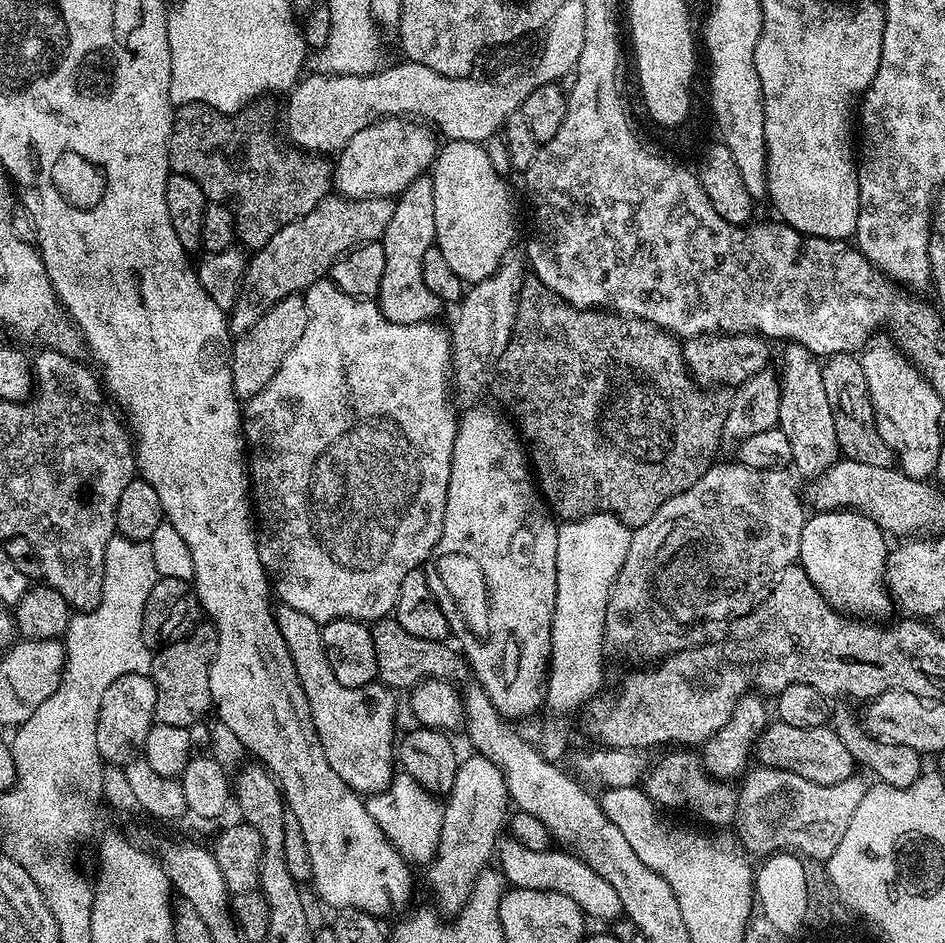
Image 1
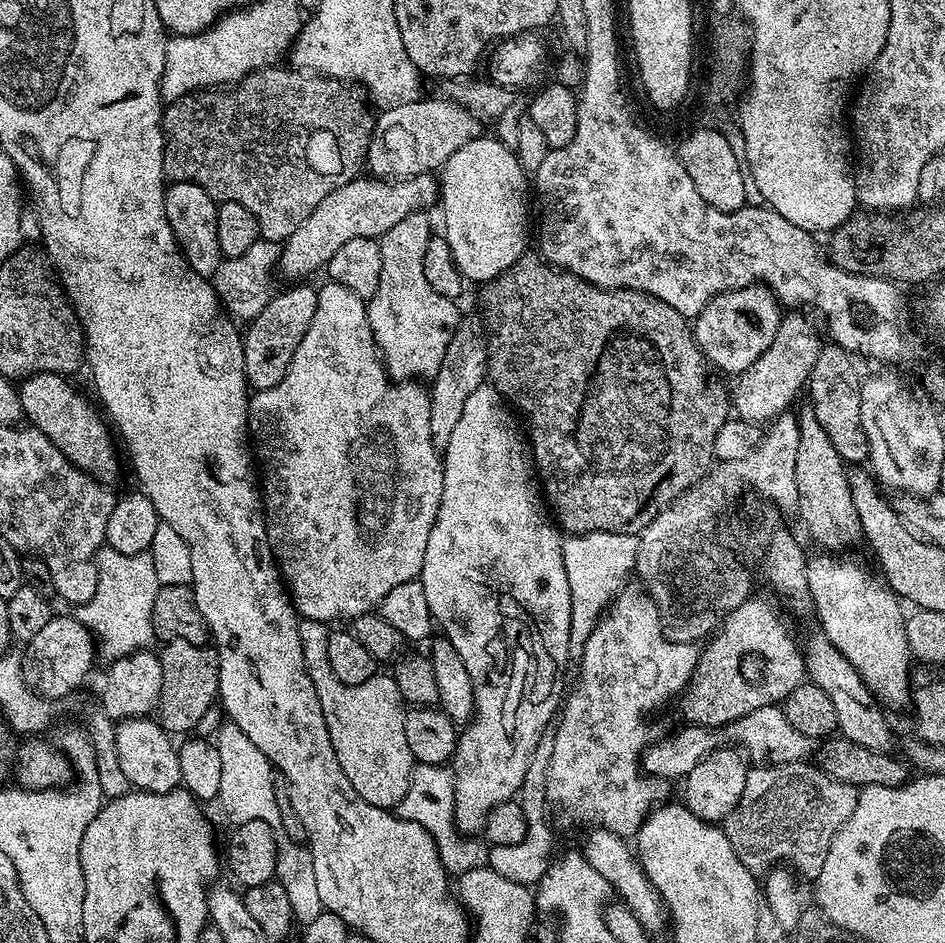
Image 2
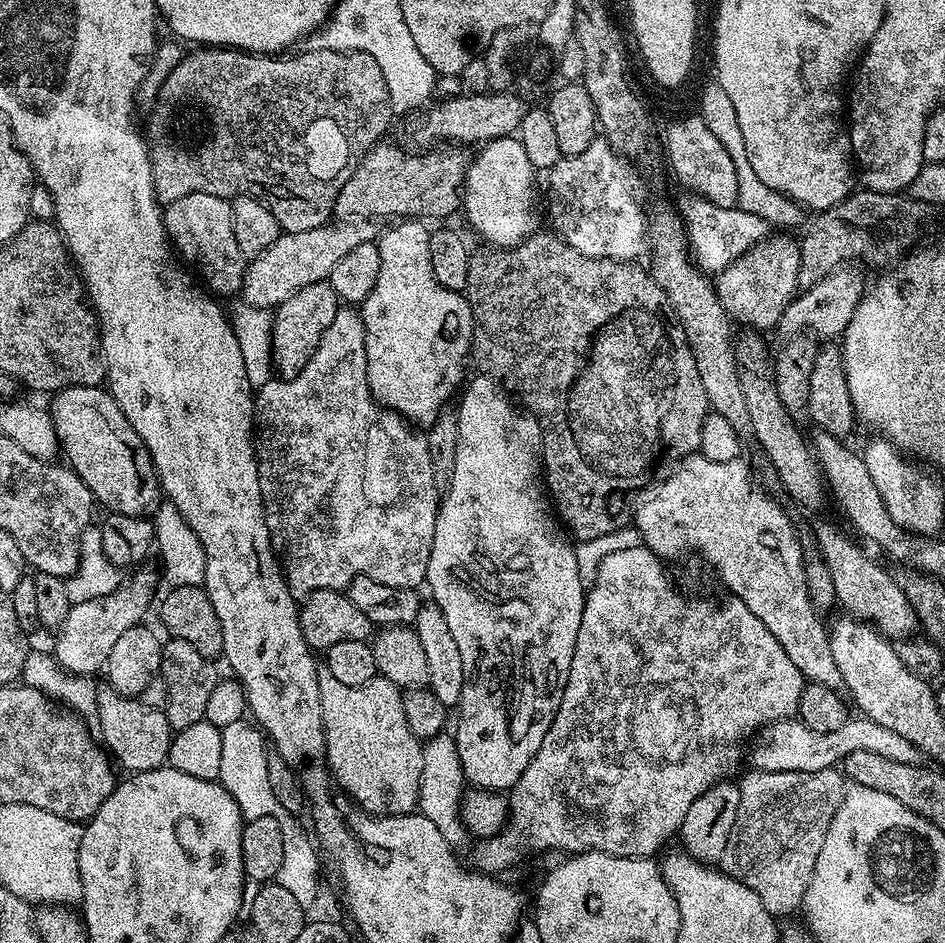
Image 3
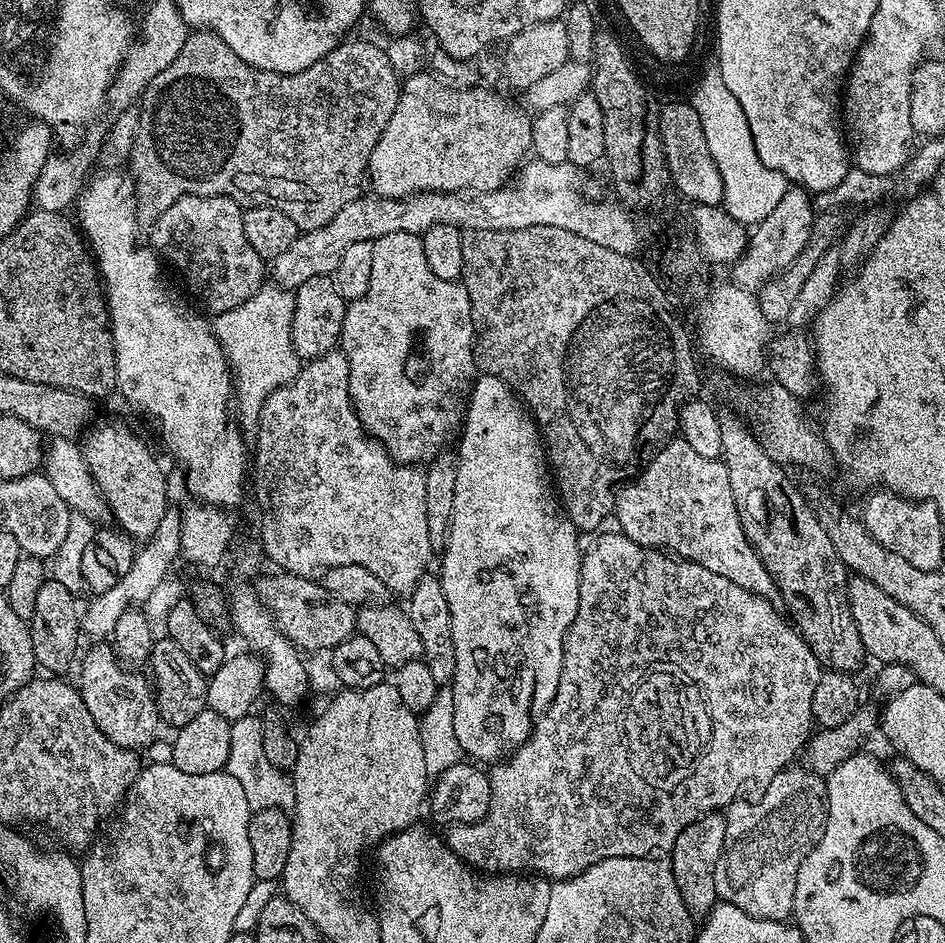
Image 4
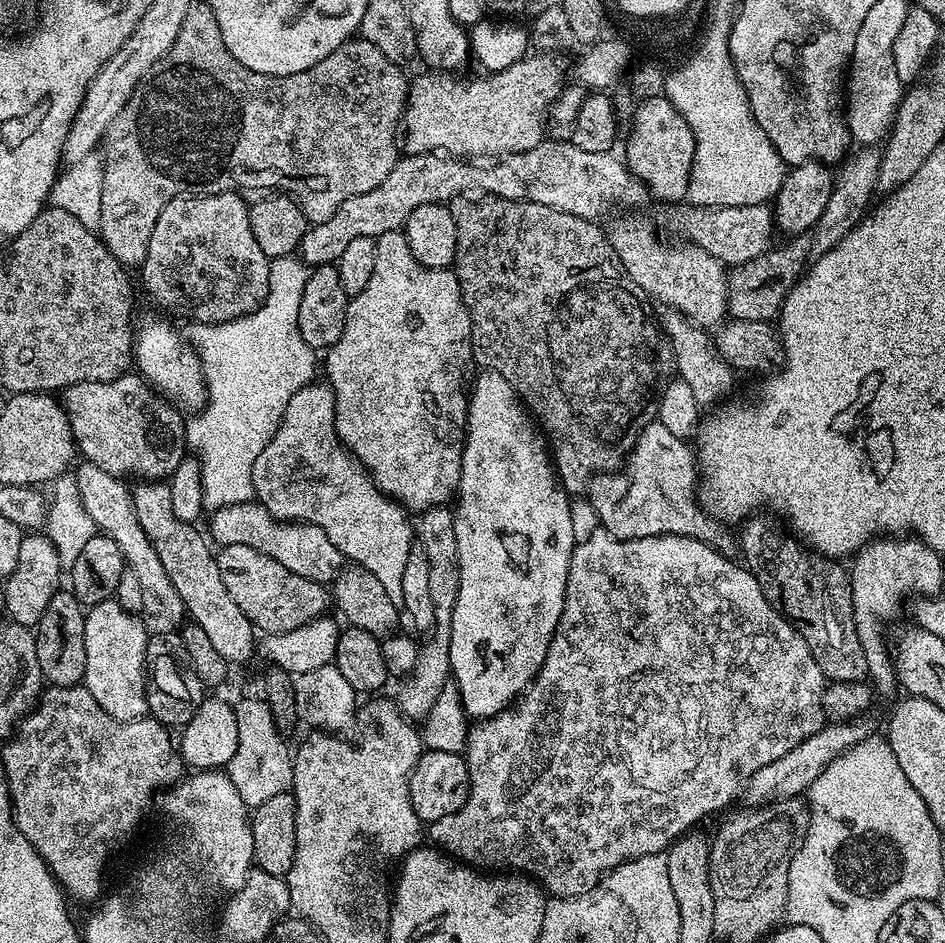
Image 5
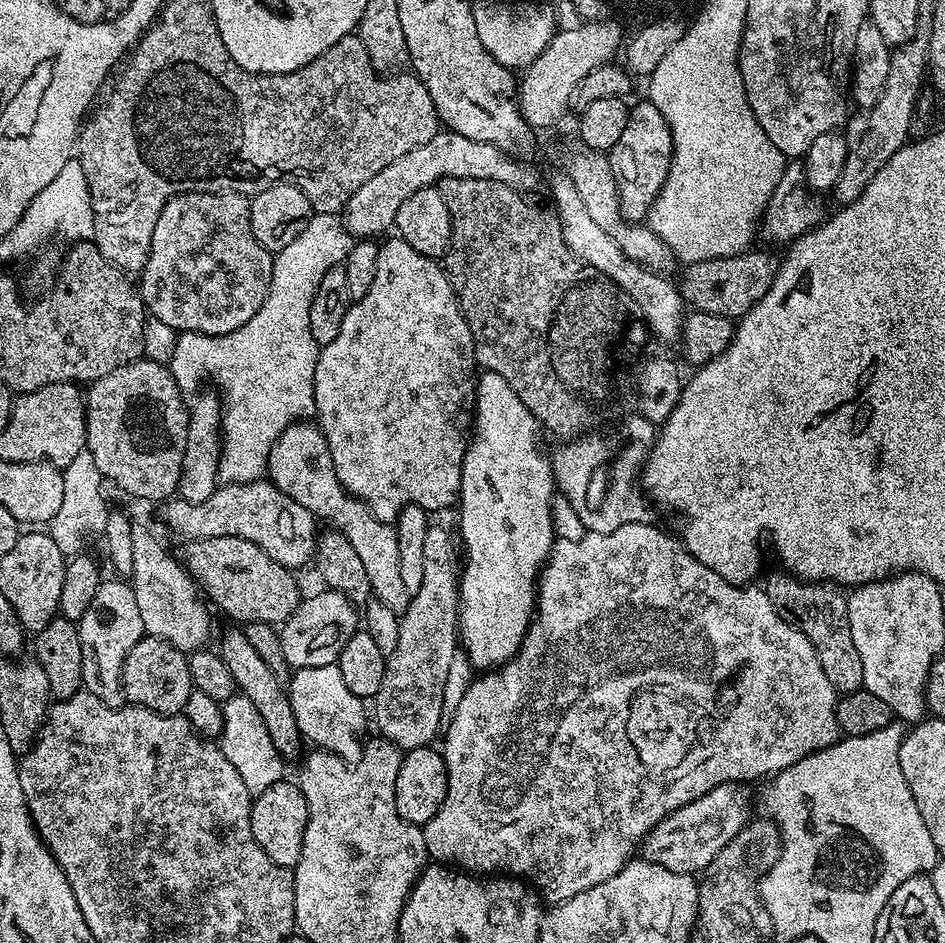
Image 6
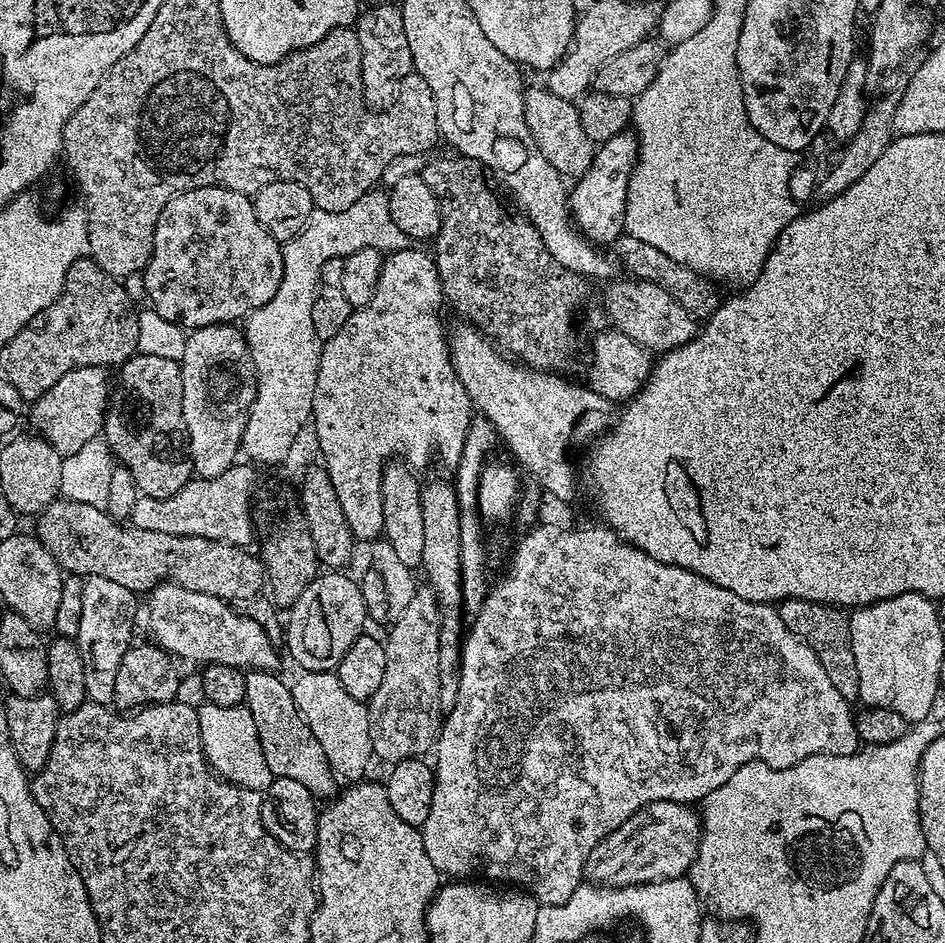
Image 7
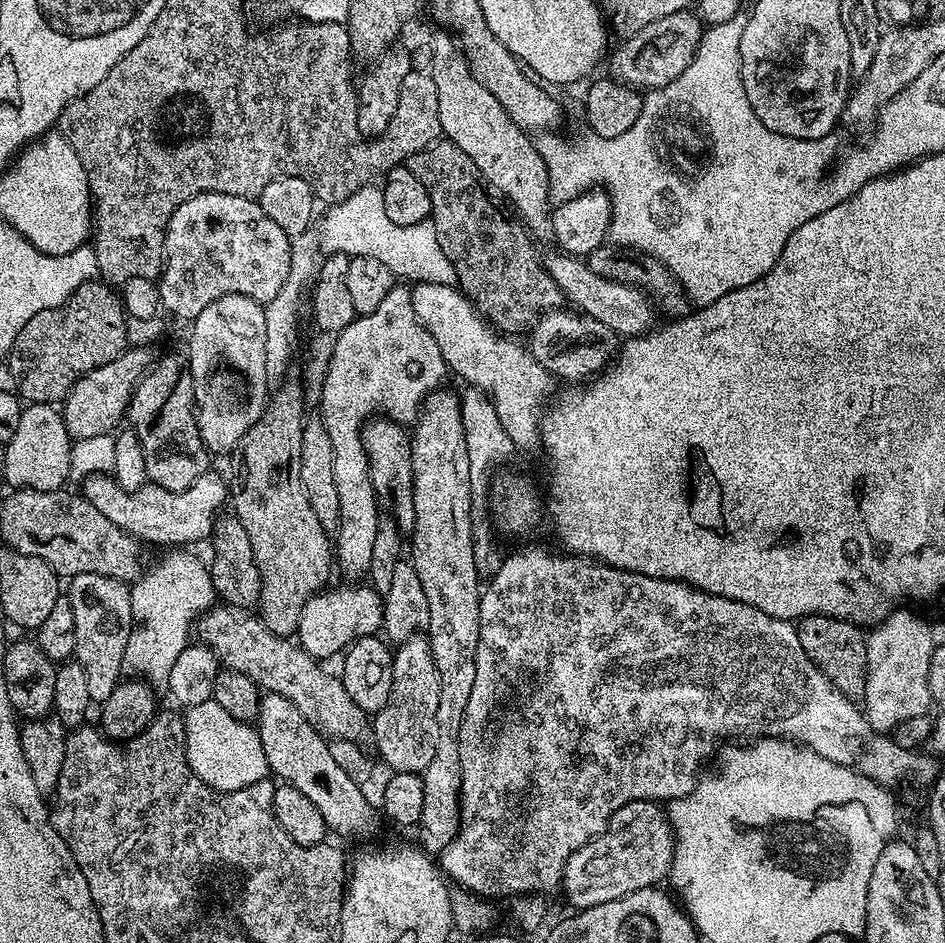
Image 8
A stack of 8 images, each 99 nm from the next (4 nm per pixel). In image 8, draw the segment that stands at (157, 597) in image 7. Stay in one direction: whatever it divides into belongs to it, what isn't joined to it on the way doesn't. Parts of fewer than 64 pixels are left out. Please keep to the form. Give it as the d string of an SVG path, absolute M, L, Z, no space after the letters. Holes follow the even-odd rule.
M213 606L198 621L198 636L226 668L246 674L264 692L282 694L290 698L298 710L325 737L348 743L363 742L370 736L370 716L346 694L346 686L339 675L331 676L319 659L309 655L291 639L274 634L260 620L259 615L231 606Z

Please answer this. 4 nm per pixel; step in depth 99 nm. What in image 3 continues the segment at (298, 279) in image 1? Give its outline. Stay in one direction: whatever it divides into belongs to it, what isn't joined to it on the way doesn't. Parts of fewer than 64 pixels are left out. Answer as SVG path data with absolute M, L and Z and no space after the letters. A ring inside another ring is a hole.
M381 142L375 144L362 162L350 174L346 186L336 199L335 215L340 218L377 218L376 216L396 216L392 218L429 218L428 216L448 216L462 204L462 185L469 166L469 157L464 157L459 147L448 146L445 152L428 152L419 156L416 152L403 152L396 144Z

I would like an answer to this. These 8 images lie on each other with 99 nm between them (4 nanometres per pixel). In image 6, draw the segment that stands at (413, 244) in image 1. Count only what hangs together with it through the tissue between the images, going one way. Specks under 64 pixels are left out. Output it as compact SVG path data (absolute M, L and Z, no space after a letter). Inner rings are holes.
M399 238L383 241L378 250L378 267L374 269L374 282L370 282L366 298L349 303L346 318L342 318L342 330L338 330L338 338L320 348L320 357L314 370L314 416L317 416L315 419L318 421L320 433L326 438L326 446L330 446L330 458L334 462L336 477L338 482L342 482L344 491L358 497L371 510L374 518L387 524L392 524L408 504L418 504L425 510L431 509L433 513L440 512L451 504L453 507L460 495L464 455L468 449L470 429L474 424L477 379L476 347L472 341L470 326L462 314L460 303L456 301L456 295L443 267L433 257L418 254L418 250L410 246L410 242Z

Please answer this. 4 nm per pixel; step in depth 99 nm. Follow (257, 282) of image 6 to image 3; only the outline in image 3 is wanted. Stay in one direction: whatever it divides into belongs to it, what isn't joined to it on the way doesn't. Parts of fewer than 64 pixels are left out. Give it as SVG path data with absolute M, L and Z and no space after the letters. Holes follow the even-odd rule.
M201 192L186 194L167 205L162 215L169 241L179 259L190 266L191 271L206 285L209 293L223 298L232 296L235 292L237 295L243 289L246 257L242 250L238 250L238 242L234 238L232 205L225 197Z

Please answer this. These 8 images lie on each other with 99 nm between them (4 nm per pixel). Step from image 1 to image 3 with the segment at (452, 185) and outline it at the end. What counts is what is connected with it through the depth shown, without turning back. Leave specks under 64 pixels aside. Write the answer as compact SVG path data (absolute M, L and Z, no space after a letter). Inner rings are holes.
M503 136L500 139L487 141L478 151L479 154L469 161L462 185L462 212L465 212L469 224L477 234L491 247L503 250L511 248L528 236L539 231L540 212L542 216L542 196L538 194L536 186L536 169L526 155L519 137Z

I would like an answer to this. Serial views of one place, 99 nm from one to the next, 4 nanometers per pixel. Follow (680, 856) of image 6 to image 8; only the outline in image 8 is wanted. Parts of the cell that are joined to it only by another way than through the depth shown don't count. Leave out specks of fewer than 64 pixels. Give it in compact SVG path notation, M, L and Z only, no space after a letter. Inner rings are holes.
M657 801L626 802L626 806L614 810L601 836L588 840L586 846L570 854L560 880L562 893L573 904L571 907L579 910L659 885L672 865L675 841L667 813Z

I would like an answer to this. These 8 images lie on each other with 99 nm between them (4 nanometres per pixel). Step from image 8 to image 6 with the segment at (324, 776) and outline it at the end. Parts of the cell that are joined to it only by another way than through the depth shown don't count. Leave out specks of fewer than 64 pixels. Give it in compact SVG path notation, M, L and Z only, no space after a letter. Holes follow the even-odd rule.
M232 626L232 629L221 638L218 651L222 662L226 662L230 674L234 674L234 682L239 695L250 698L250 702L254 702L254 710L258 710L258 715L262 718L263 725L266 726L266 734L270 734L270 742L274 742L274 750L278 750L278 754L283 758L296 755L299 757L302 737L295 724L294 713L291 710L290 698L285 685L283 683L280 685L275 670L264 661L263 654L248 641L247 634L239 632L239 630L244 631L239 627Z

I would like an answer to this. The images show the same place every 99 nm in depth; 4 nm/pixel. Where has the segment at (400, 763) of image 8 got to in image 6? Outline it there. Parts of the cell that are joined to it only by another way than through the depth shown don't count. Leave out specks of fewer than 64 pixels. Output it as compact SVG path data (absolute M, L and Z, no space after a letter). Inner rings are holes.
M436 522L429 523L426 530L426 538L424 539L424 568L422 577L422 586L418 586L418 590L411 593L408 601L408 609L400 616L400 625L398 626L398 646L394 646L394 650L385 659L384 662L384 677L382 678L382 686L378 690L378 694L374 697L376 704L376 724L380 727L379 735L396 745L401 750L409 748L427 748L433 743L432 739L437 736L442 728L442 721L445 719L443 712L443 686L446 683L446 674L449 673L449 663L451 655L458 649L458 613L460 610L460 578L458 575L458 548L452 545L452 536L443 528L442 525Z

